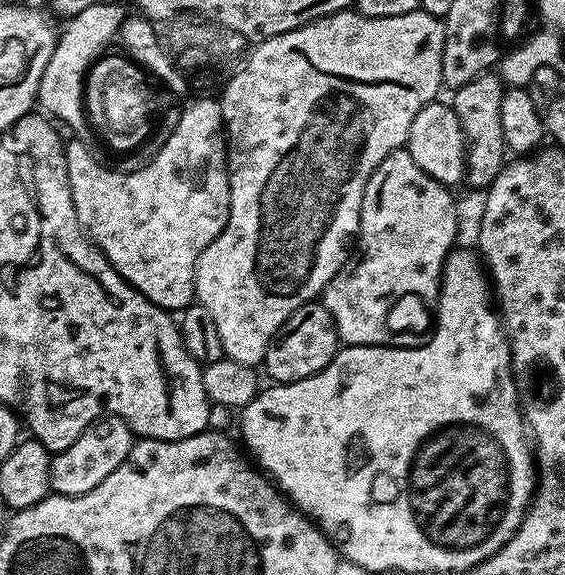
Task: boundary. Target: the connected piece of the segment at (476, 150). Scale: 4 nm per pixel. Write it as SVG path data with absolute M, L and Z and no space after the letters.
M486 72L475 80L456 87L452 91L451 105L461 121L465 137L464 181L473 186L488 188L507 165L507 147L503 136L503 123L499 117L499 104L503 104L506 87L496 73Z

